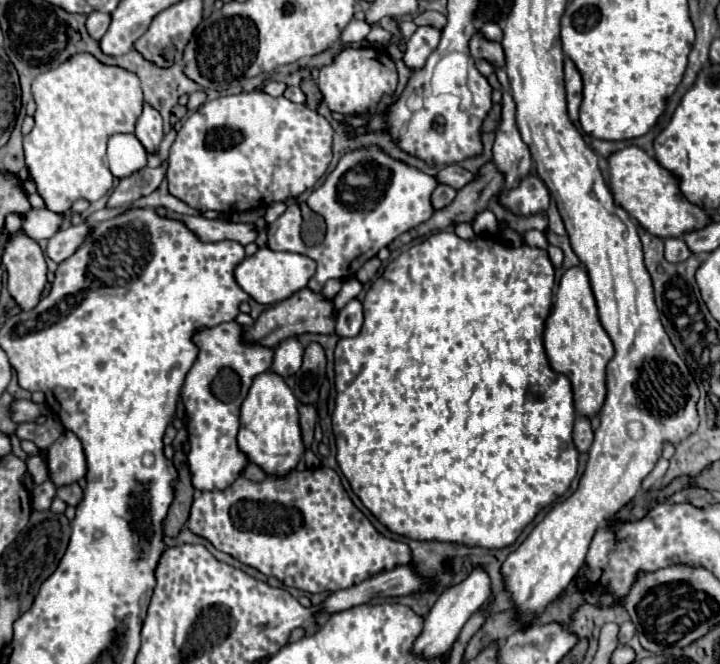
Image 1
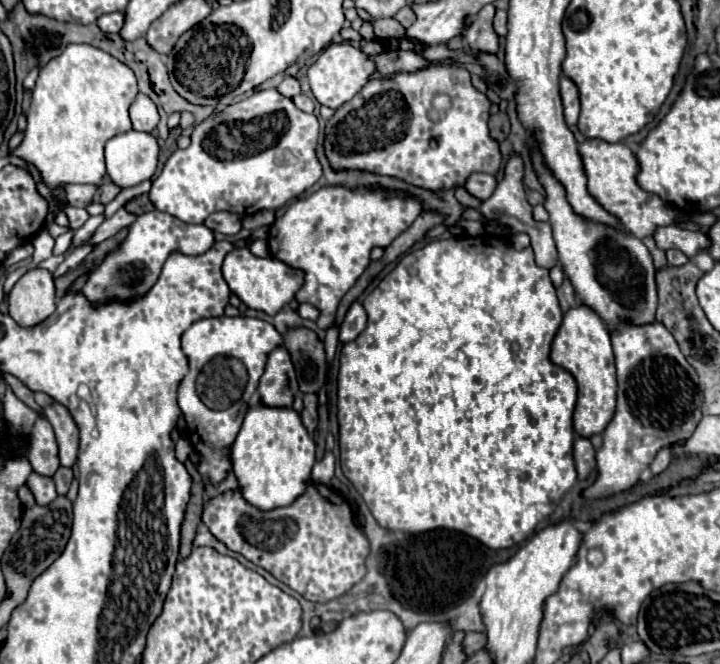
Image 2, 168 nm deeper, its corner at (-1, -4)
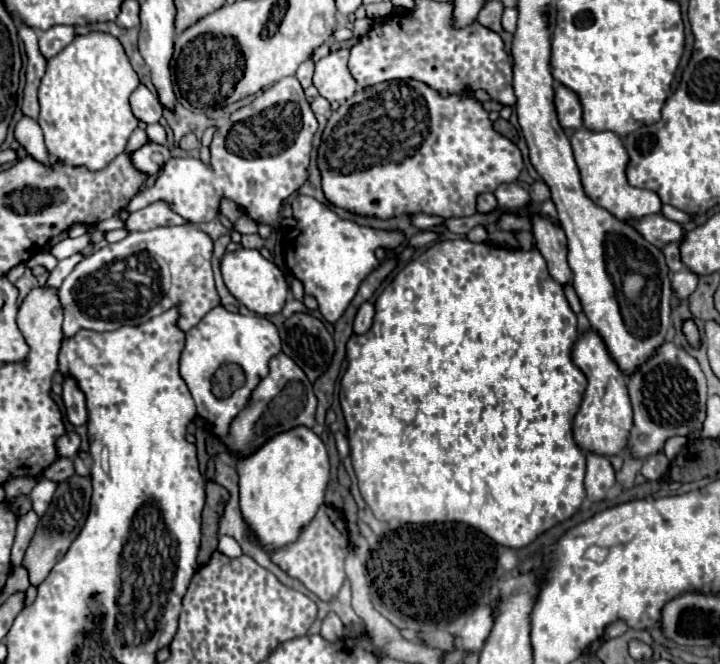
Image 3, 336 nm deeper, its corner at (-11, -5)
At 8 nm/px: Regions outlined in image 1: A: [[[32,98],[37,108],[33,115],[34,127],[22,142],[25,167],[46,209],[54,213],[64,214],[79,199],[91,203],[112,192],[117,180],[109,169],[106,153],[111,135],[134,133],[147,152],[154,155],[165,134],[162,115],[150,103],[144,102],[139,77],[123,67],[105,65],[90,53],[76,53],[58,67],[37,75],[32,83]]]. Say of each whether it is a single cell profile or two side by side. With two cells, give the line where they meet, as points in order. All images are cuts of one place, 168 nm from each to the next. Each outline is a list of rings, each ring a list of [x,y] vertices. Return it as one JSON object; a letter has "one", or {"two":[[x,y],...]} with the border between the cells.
{"A":{"two":[[143,101],[142,109],[134,123],[134,132]]}}

